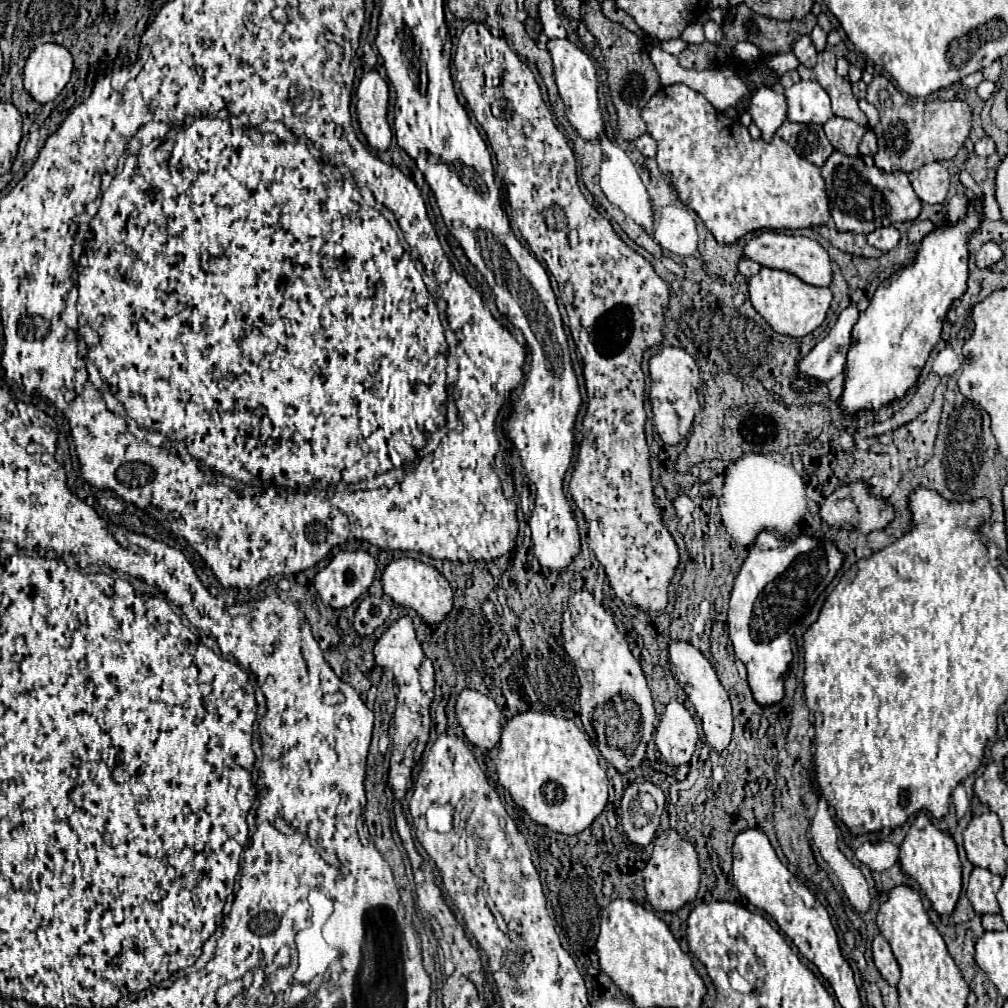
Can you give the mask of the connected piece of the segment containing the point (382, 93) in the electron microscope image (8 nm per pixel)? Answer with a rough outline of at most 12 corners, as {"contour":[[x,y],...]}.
{"contour":[[377,71],[361,77],[357,117],[369,145],[387,151],[389,85]]}

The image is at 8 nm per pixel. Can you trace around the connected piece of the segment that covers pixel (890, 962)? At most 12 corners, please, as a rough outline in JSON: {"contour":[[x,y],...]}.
{"contour":[[883,935],[873,941],[873,959],[895,987],[899,965]]}

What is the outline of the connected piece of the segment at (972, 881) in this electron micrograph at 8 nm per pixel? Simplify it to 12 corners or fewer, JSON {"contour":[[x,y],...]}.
{"contour":[[975,867],[967,899],[979,915],[999,913],[1001,877]]}

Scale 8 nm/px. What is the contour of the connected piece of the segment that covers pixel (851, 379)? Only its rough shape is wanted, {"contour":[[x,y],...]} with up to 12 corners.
{"contour":[[983,201],[923,239],[853,325],[845,417],[917,383],[951,303]]}

